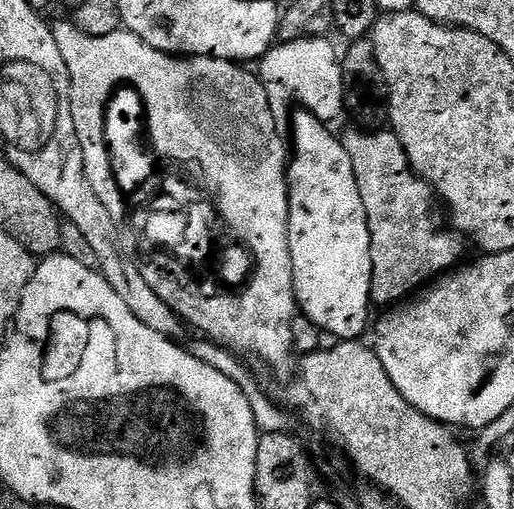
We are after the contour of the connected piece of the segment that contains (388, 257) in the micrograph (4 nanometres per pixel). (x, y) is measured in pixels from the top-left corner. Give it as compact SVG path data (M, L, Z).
M354 127L347 137L341 138L341 143L352 159L356 187L360 187L360 199L364 199L364 215L368 219L372 255L370 299L375 306L393 307L417 294L439 275L455 268L463 260L462 252L465 251L467 242L463 234L447 227L444 221L442 226L442 221L438 218L438 209L434 206L434 188L412 168L398 136L393 131L378 132L382 131L367 131L362 127Z

